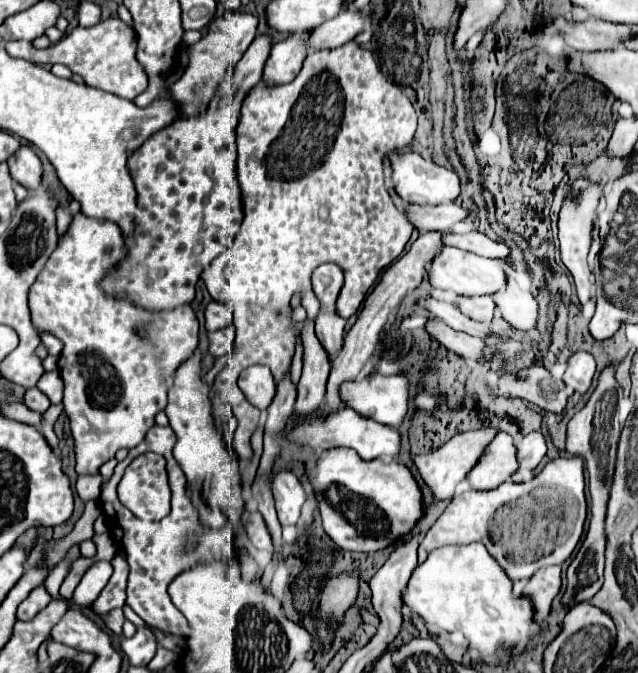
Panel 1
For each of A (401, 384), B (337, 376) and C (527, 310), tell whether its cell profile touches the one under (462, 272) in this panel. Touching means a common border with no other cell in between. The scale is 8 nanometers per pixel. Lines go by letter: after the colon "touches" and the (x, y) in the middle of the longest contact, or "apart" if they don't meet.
A: apart
B: touches (430, 261)
C: touches (499, 290)

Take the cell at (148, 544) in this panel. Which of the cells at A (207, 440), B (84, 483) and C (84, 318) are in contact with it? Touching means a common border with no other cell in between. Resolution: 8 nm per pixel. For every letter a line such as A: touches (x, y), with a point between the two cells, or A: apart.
A: touches (173, 452)
B: touches (100, 491)
C: touches (143, 438)

